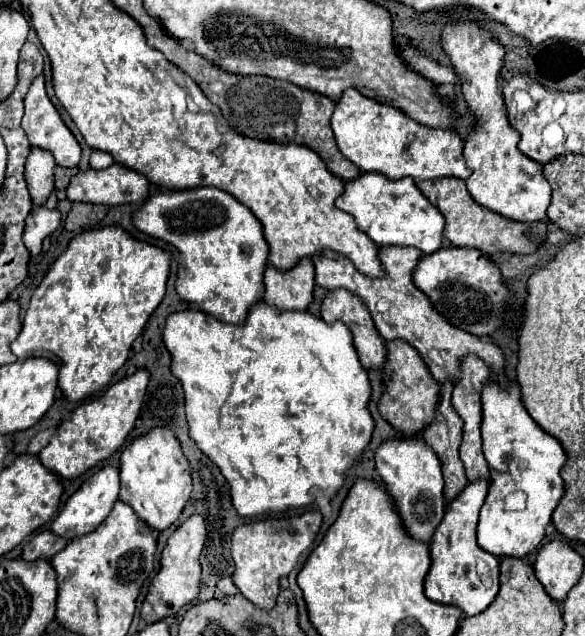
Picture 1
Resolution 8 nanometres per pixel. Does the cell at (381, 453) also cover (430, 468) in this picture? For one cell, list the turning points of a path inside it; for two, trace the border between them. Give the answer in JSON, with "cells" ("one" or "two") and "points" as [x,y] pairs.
{"cells":"one","points":[[409,455],[421,452],[431,465]]}

